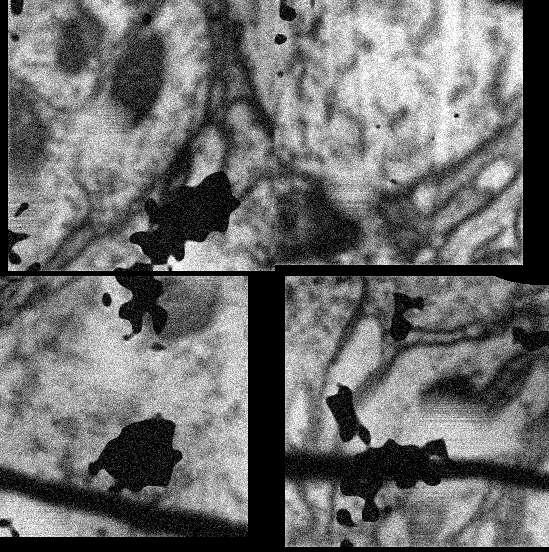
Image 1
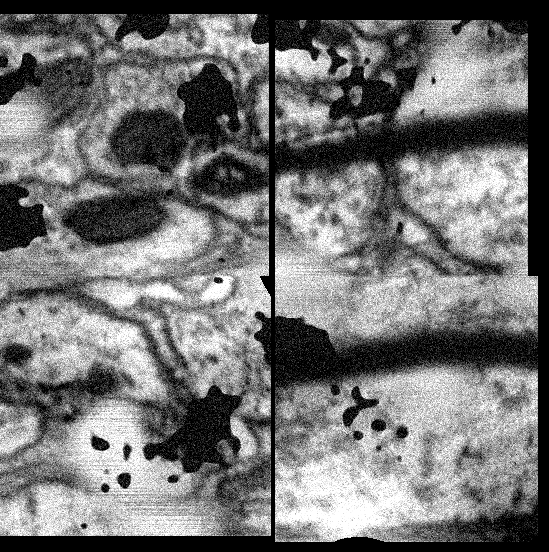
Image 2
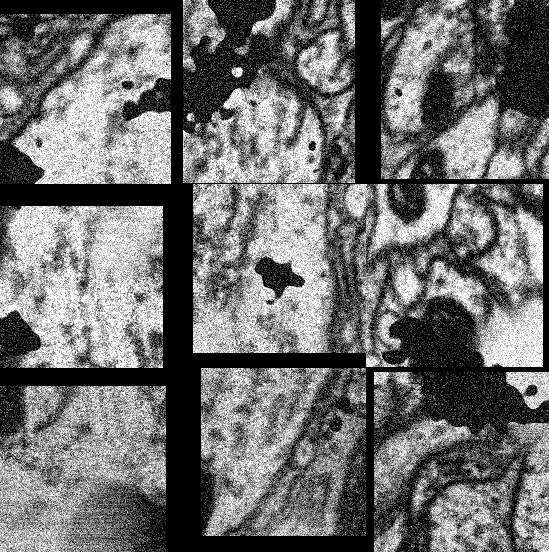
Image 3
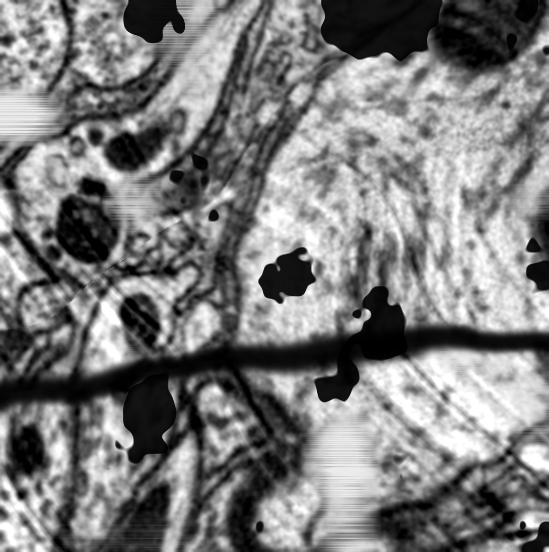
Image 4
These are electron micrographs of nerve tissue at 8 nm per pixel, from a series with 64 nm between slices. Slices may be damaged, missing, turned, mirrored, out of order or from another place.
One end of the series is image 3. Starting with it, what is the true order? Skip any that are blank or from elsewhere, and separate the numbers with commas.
3, 4, 1, 2

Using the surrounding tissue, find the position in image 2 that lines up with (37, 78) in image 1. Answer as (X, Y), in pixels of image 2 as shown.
(103, 107)

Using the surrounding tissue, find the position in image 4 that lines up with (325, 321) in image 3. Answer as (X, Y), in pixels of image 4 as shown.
(262, 231)

